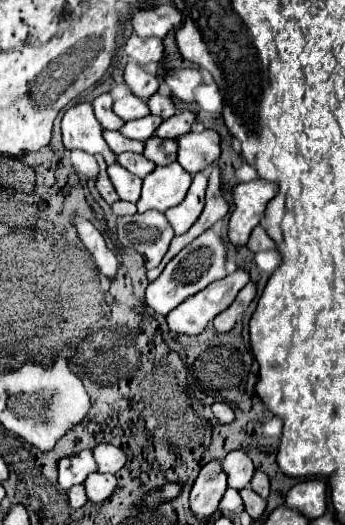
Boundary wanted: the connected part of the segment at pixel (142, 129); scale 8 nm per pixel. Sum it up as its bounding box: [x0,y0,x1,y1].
[120,115,164,141]

